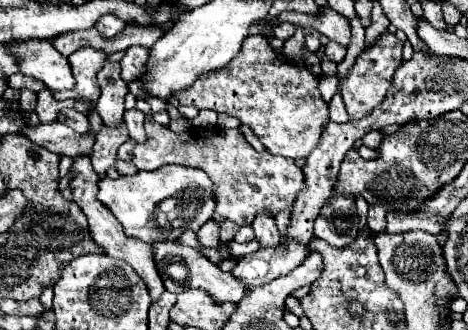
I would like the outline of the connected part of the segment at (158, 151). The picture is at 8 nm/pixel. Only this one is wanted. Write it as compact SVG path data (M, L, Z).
M146 122L146 142L138 146L136 142L124 142L118 148L118 158L134 162L138 170L156 170L164 164L182 164L202 168L216 188L216 210L214 220L220 224L220 240L232 240L236 228L246 222L252 222L260 210L270 210L270 214L278 214L280 210L290 210L290 202L294 202L294 194L302 190L302 170L294 160L258 154L240 130L222 130L222 128L196 128L186 130L182 134L172 132L168 126Z

